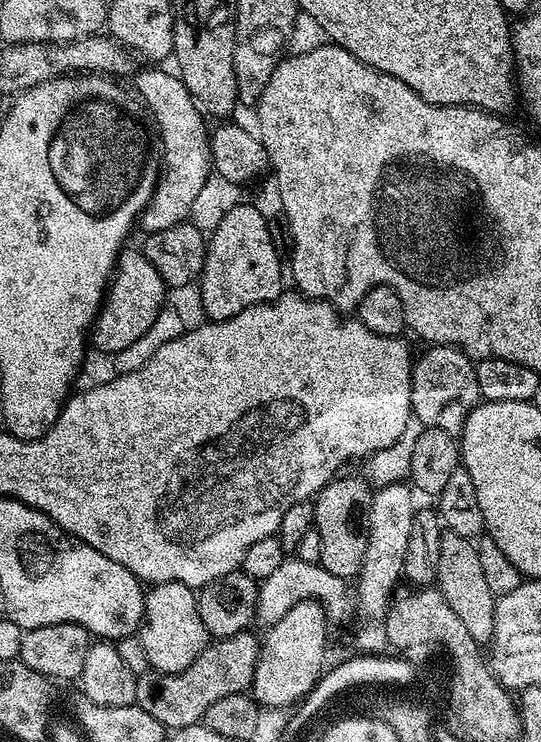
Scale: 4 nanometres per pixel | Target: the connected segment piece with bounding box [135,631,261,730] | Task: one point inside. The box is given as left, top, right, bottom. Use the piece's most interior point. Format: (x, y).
(226, 666)

